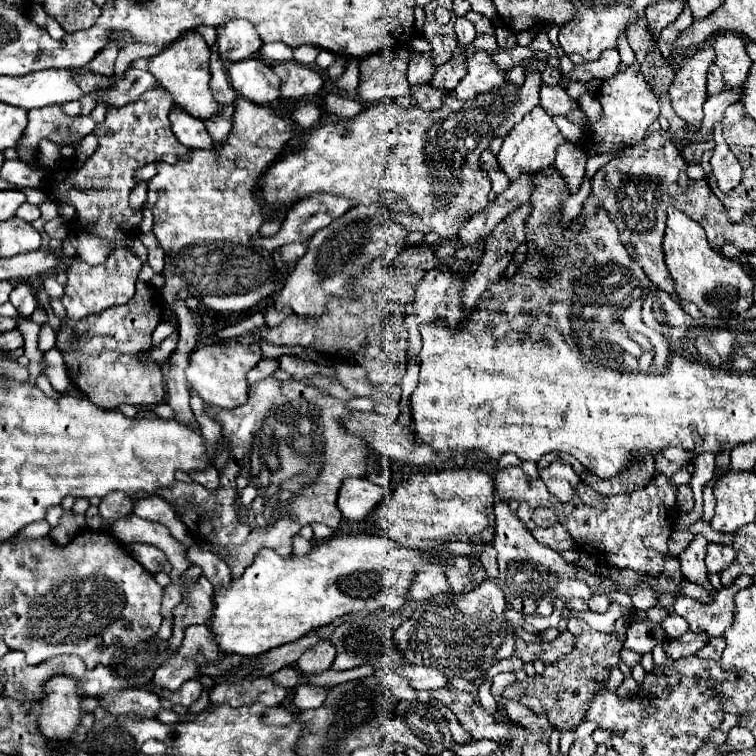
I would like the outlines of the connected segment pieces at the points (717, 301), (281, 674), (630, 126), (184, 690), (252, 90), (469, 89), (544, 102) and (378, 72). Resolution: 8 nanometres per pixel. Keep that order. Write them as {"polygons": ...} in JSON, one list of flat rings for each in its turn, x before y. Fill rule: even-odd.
{"polygons":[[[676,207,668,209,668,225,664,235,664,257,672,279,676,281,676,293,680,299,692,301,706,317,738,315,754,303,754,281,740,261,726,259,718,249,712,249,706,241,704,229,692,217]],[[284,667,276,673,272,673,272,679,274,683,278,683,280,687,286,687,286,689,294,689,298,685,298,671,294,667]],[[632,67,604,81,596,93,596,99,600,101,604,115,592,127,592,143,600,145,600,153,612,151,620,145,636,145,638,141,644,139,650,123,654,123,660,115,656,93,646,85,642,73]],[[190,679,190,681,186,681,176,693,158,693,158,695,164,697,164,699,170,699,174,705,182,705,182,707,190,709,190,707,198,701,200,693,202,693,202,685,200,685,200,681]],[[244,59,228,67,232,87,252,103,266,105,280,97,280,79,270,65,258,59]],[[478,51,474,57,468,59,468,73,456,85,454,97,460,101,472,99,478,93,488,93,498,89,504,83,504,73,494,65,486,51]],[[542,85,540,89,540,105,548,109,548,113,554,115,566,115,570,109,578,107,578,101,574,101,564,87,550,87]],[[379,54,361,58,359,72,360,83,354,97,362,103,398,99,410,93,406,73,396,71,390,63,383,61]]]}

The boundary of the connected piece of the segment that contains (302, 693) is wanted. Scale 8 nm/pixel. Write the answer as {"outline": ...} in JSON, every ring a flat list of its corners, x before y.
{"outline":[[302,683,298,685,296,693,294,693,294,705,298,711,306,711,306,709,316,709,324,703,326,699,326,689,312,685,312,683]]}

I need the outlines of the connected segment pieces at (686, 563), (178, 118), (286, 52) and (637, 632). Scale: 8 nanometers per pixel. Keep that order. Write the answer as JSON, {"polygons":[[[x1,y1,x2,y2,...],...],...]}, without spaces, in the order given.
{"polygons":[[[696,535,688,547,678,555,678,561,680,561,680,567,684,571,684,575,688,577,688,581,692,583,698,583,702,585,704,589,712,591,712,585,708,581,708,571,706,571,706,565,704,565,704,557,706,557,706,537,704,535]],[[174,107,170,113,170,123,174,135,186,145,188,149,212,149,212,137,208,135,204,121,196,121,196,117,188,115,184,109]],[[274,41,274,43,264,43,260,47,260,55,272,63,282,63,282,61,292,61,294,59,294,49,288,47,286,43]],[[634,621,630,627,628,627,628,633,626,633,626,641,624,641,624,647,626,649,632,649,640,655,648,653,654,649,656,643,660,643,664,639,664,631,658,623,652,623,652,621]]]}

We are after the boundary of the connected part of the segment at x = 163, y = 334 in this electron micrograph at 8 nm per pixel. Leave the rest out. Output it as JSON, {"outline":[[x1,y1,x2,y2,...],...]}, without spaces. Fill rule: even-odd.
{"outline":[[162,321,158,327,156,327,156,331,154,331,154,337,152,337,152,341,154,341,154,345,158,345,162,339,166,339,170,333,174,333,176,331,176,327,174,327,174,323,172,321]]}

